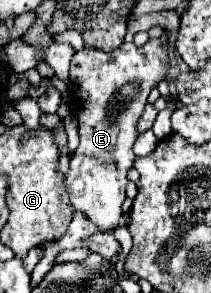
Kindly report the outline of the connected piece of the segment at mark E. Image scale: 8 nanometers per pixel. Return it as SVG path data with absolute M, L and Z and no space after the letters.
M161 38L147 40L145 46L135 44L121 44L121 48L115 48L113 52L101 52L97 48L83 48L75 52L71 60L71 72L69 82L75 88L71 104L81 104L75 110L75 116L79 120L79 148L71 156L71 166L65 176L65 188L69 192L69 200L77 212L83 212L101 232L115 230L119 226L119 220L123 216L121 204L125 202L125 186L127 186L127 172L133 168L133 144L137 140L137 122L143 114L143 108L147 104L147 96L153 86L157 86L165 74L169 72L169 58L167 58L167 46L161 44Z

